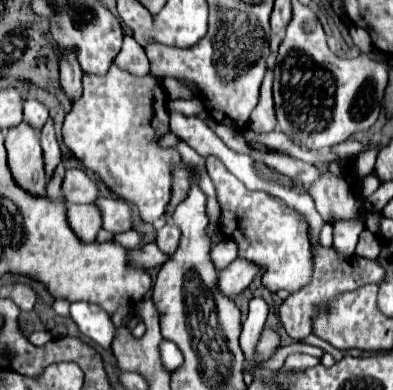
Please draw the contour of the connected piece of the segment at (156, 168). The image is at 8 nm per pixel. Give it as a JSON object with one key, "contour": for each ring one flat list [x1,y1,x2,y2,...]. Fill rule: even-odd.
{"contour":[[110,66,104,76,84,74,82,84,82,98,72,106,62,124,64,144,110,192,136,204,142,222,152,224,168,206,172,168,180,164,180,154,174,148,160,148,156,144,170,130,166,92,158,80,150,76,138,78,118,66]]}

